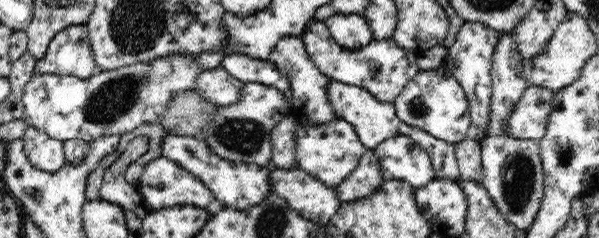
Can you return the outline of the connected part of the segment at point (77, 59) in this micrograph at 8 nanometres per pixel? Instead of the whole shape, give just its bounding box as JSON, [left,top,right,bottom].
[34,25,101,80]

